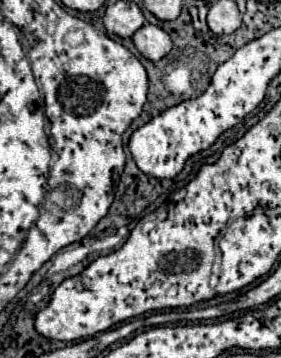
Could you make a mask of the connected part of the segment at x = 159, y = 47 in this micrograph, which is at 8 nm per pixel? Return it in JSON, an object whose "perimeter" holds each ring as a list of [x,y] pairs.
{"perimeter":[[[148,22],[132,36],[132,42],[136,50],[152,62],[158,62],[172,50],[170,36],[160,26],[152,26]]]}

